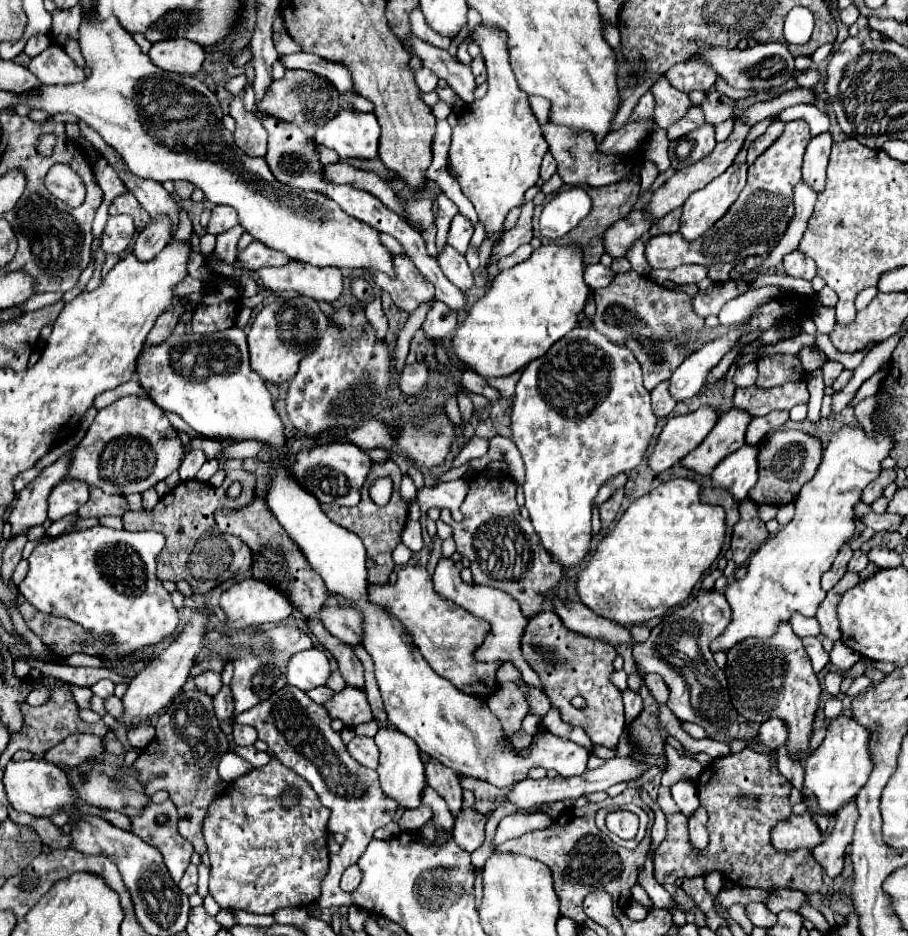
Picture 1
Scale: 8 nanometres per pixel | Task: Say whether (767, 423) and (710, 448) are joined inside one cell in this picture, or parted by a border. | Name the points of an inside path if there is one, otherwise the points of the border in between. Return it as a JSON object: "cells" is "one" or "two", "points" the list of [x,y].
{"cells":"two","points":[[746,444],[745,435],[747,429],[749,428],[749,423],[754,419],[754,417]]}

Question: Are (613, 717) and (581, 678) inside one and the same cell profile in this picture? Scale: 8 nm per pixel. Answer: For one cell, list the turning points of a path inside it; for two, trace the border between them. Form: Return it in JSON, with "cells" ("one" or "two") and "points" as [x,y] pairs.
{"cells":"one","points":[[584,693]]}

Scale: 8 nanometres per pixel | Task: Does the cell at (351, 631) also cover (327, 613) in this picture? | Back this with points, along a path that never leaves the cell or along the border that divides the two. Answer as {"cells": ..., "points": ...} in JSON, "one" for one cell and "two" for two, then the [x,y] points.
{"cells":"one","points":[[348,632]]}

